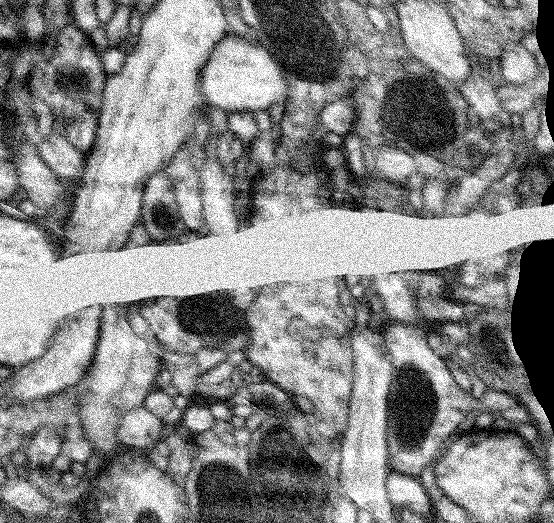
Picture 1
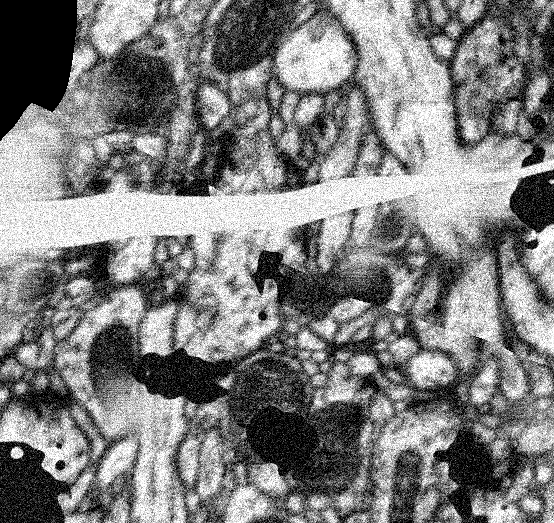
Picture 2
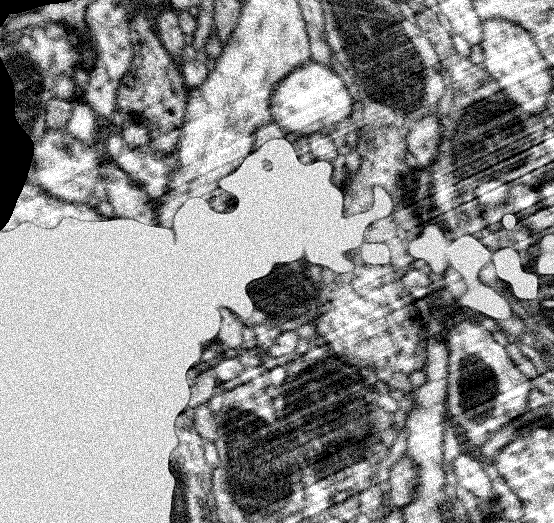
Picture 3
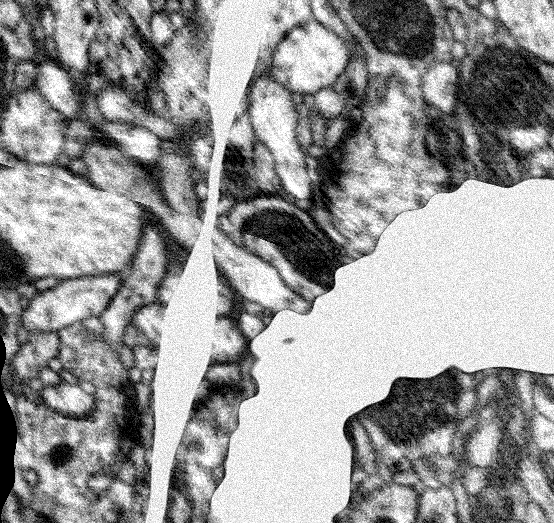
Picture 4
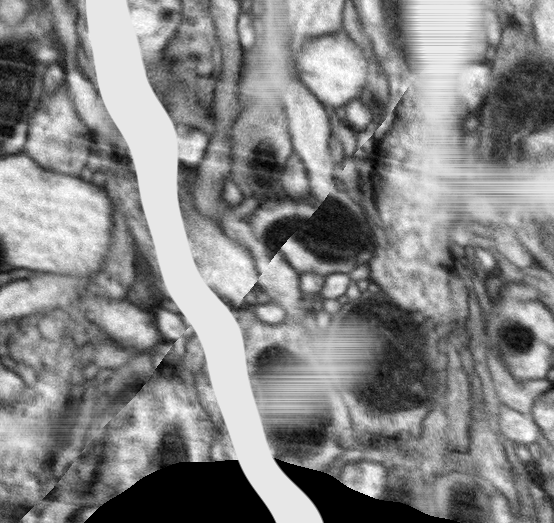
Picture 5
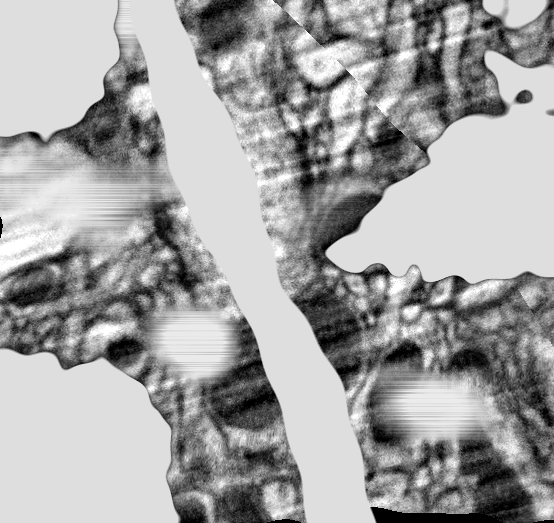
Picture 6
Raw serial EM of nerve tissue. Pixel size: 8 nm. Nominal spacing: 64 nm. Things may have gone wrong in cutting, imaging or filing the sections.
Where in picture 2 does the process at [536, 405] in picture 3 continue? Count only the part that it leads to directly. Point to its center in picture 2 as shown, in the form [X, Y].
[40, 353]

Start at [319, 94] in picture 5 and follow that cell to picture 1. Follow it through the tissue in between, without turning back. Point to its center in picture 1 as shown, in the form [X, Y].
[242, 77]

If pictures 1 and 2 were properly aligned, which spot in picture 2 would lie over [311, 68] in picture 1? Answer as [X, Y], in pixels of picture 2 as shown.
[243, 53]

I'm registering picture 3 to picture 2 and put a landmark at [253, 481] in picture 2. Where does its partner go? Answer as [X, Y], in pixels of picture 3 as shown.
[327, 508]

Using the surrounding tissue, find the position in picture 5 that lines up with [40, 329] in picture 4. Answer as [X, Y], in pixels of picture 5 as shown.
[1, 316]

